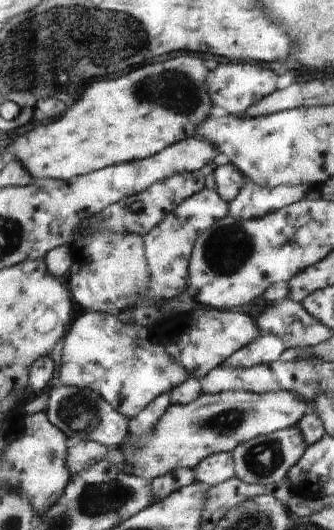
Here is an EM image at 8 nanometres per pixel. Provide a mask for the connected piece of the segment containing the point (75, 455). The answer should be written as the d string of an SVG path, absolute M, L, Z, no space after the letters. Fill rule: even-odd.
M84 441L68 449L68 469L73 475L92 469L96 463L101 463L110 455L110 448L98 441Z

